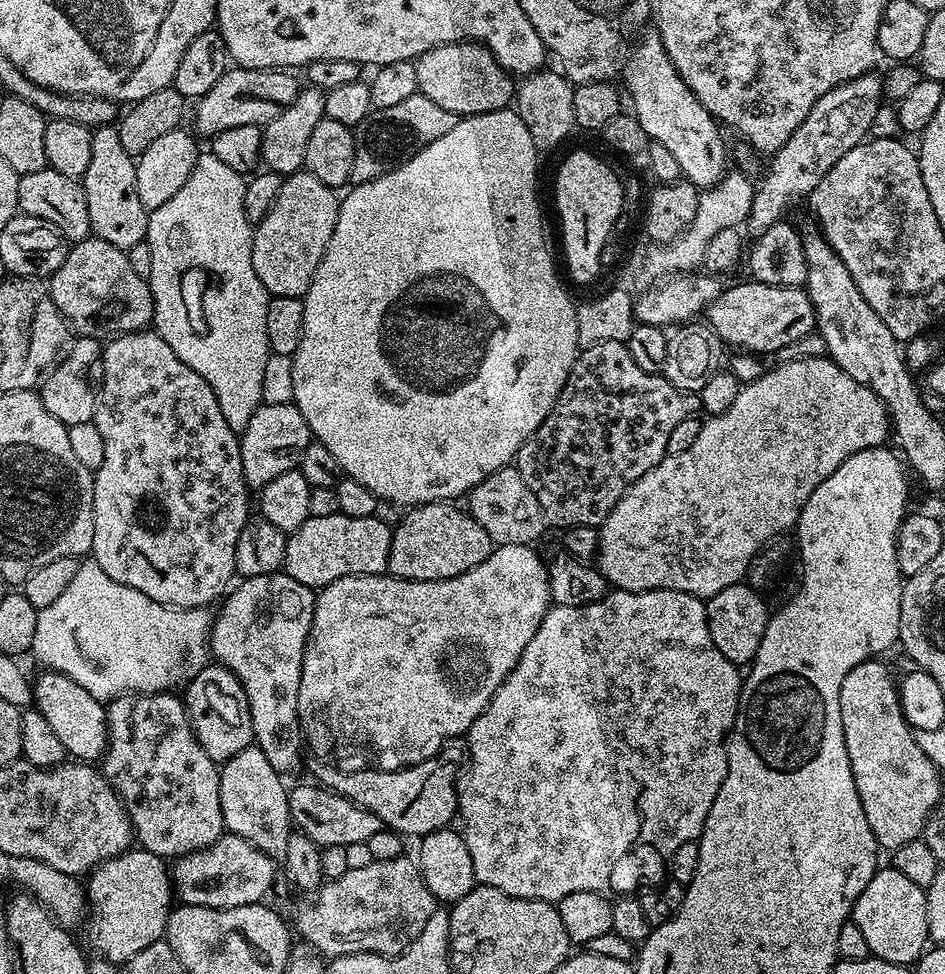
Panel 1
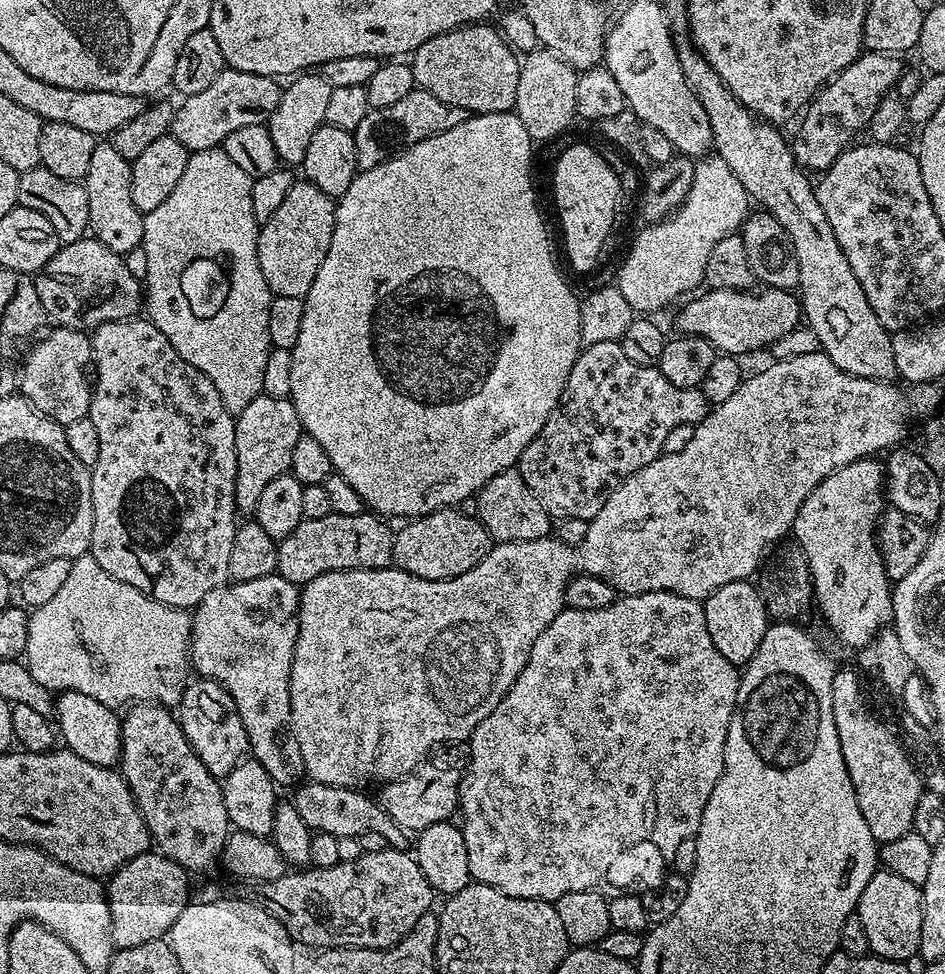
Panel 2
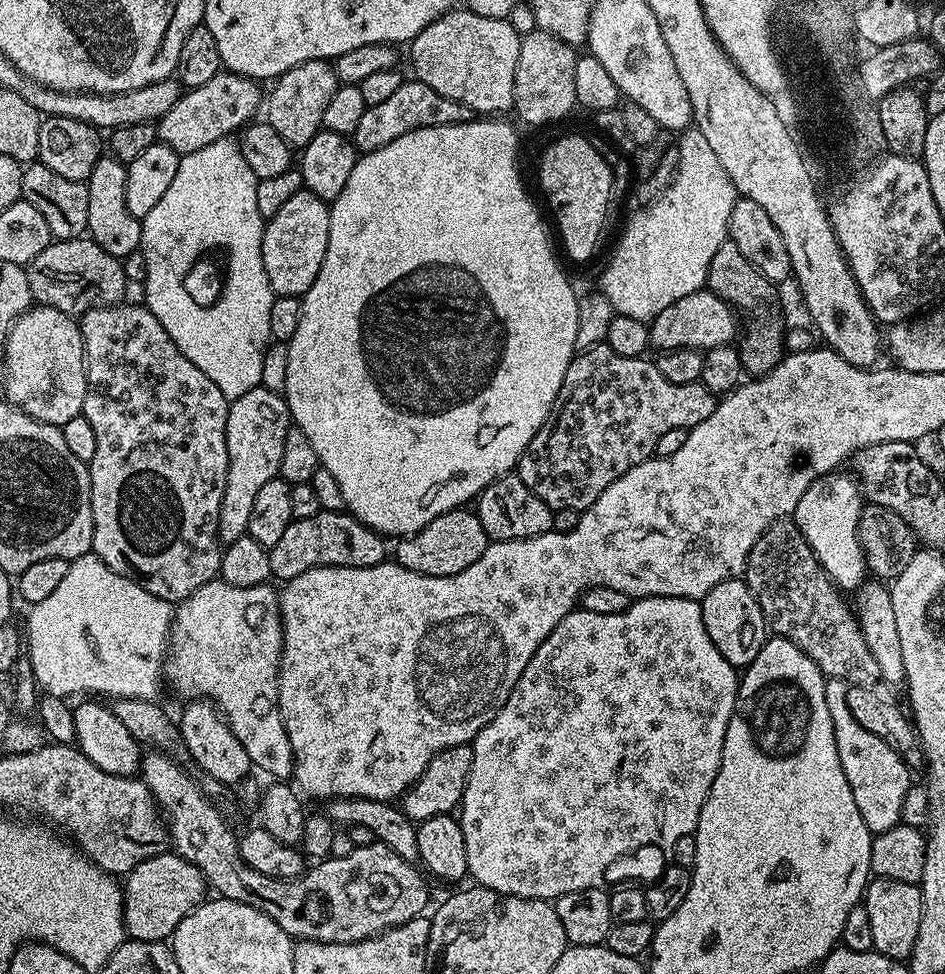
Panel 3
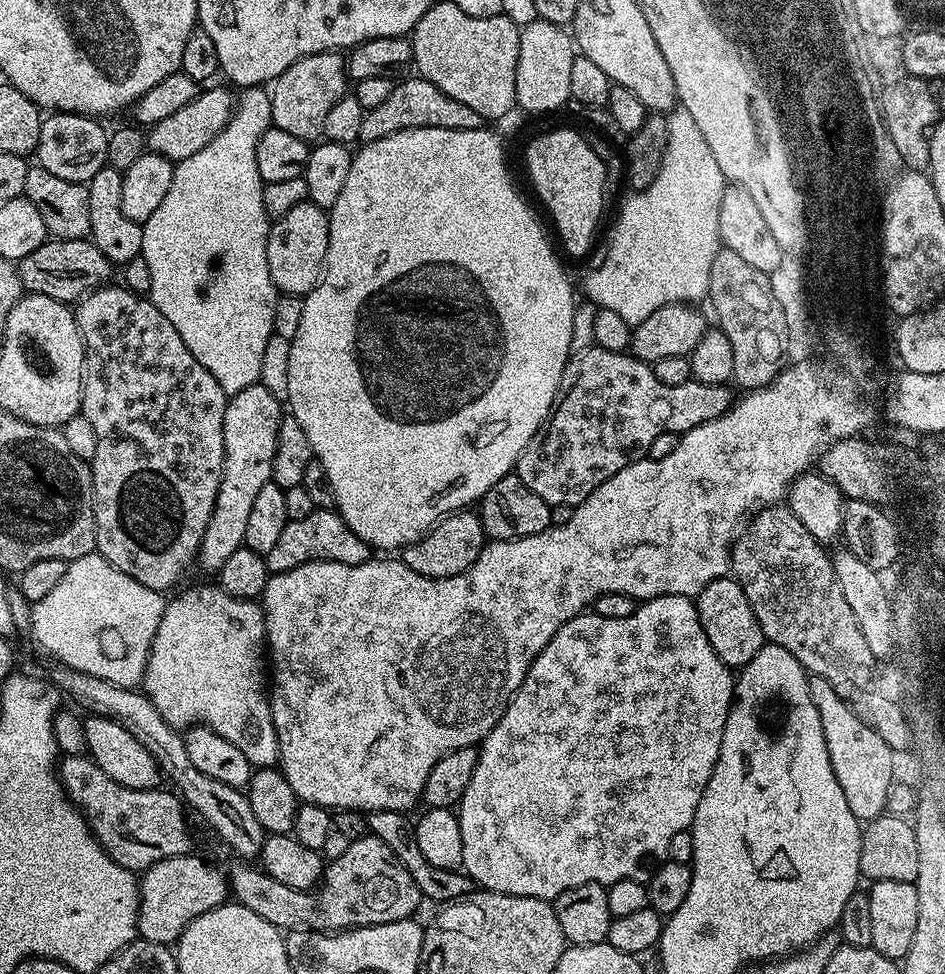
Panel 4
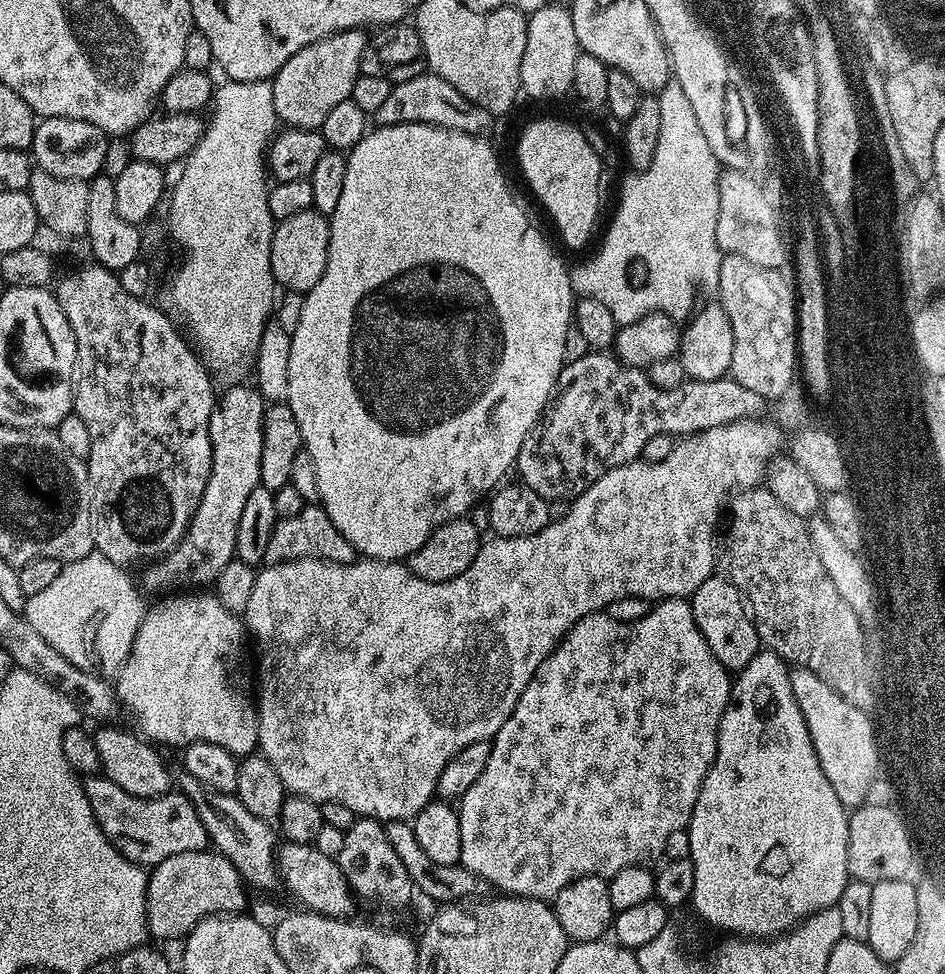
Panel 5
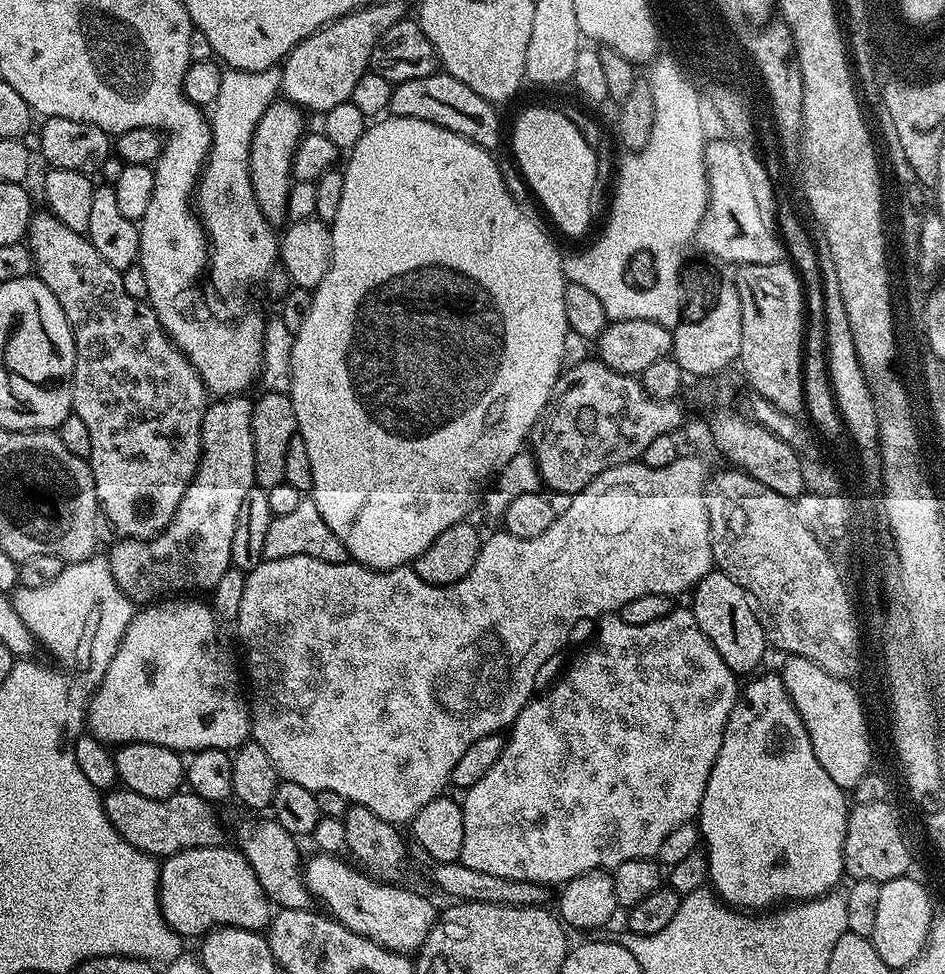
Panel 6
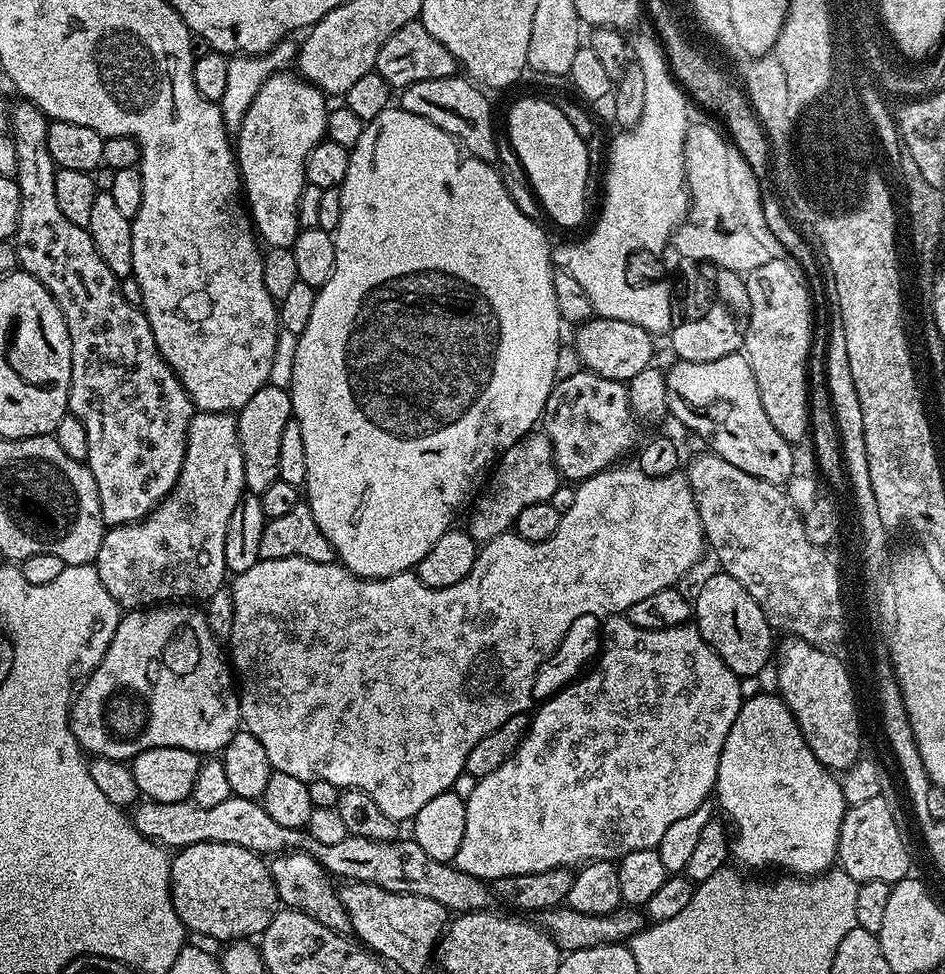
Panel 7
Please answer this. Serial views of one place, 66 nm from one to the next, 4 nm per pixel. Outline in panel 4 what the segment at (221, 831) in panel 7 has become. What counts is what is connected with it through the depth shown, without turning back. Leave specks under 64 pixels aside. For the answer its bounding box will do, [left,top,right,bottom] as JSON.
[58,755,193,874]

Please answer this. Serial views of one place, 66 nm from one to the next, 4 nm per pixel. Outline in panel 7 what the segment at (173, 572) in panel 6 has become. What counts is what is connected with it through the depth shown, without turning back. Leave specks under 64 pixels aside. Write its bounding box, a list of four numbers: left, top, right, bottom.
[94,411,245,610]

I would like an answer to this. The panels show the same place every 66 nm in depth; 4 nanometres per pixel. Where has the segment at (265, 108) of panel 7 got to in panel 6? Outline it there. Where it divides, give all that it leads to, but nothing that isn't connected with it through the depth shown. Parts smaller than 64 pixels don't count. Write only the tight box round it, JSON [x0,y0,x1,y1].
[250,102,306,226]

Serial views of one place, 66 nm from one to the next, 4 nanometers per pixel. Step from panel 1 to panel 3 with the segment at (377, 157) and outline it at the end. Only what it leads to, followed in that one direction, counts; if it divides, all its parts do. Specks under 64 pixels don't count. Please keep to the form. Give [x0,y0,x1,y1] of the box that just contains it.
[354,79,474,153]

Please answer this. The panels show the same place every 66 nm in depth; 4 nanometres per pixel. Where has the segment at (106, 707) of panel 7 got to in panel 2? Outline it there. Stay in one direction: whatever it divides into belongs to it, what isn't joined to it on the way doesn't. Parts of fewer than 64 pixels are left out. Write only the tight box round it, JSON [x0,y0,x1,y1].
[190,574,305,789]

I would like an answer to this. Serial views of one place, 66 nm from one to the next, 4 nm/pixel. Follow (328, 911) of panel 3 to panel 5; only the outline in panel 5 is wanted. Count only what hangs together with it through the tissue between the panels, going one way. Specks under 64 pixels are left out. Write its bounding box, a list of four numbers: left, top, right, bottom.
[338,818,414,908]

